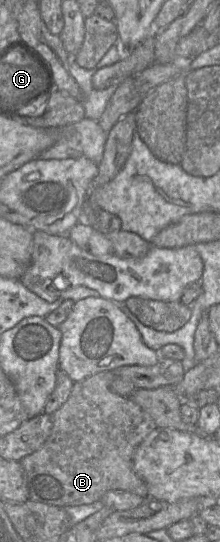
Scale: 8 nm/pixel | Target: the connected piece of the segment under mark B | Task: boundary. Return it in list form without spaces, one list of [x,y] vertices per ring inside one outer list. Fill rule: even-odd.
[[[102,371],[86,377],[83,380],[74,382],[67,401],[59,409],[51,414],[53,427],[43,446],[19,461],[26,476],[29,500],[65,508],[99,501],[102,496],[110,490],[124,490],[144,498],[148,496],[146,484],[134,470],[133,456],[140,443],[145,439],[145,437],[147,437],[153,430],[157,428],[157,425],[151,416],[138,404],[136,404],[130,397],[123,397],[113,392],[111,389],[111,384],[115,377],[116,376],[114,371]]]

